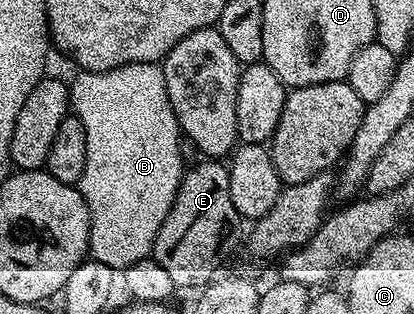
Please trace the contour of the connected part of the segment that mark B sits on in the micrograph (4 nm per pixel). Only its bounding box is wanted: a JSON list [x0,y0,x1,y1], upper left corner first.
[69,63,184,269]

